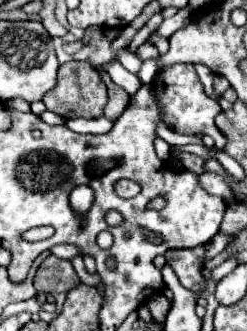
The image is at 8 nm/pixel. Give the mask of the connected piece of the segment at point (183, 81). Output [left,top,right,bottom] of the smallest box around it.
[153,65,225,149]

